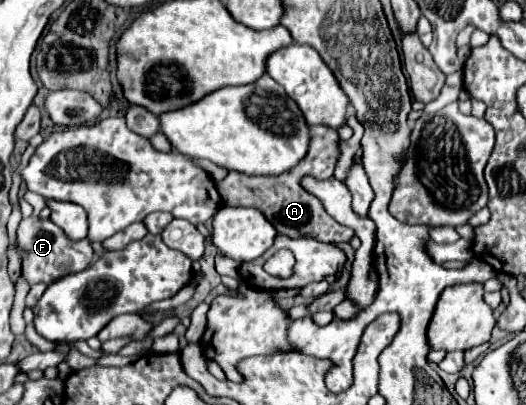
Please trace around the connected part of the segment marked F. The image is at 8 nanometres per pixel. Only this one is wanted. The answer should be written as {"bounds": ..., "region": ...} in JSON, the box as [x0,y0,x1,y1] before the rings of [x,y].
{"bounds":[16,215,92,285],"region":[[[32,215],[20,221],[16,239],[22,249],[22,277],[30,285],[34,283],[50,285],[66,275],[74,275],[88,269],[92,263],[92,247],[88,239],[70,243],[58,225],[54,225],[50,219],[40,219],[38,215]]]}

